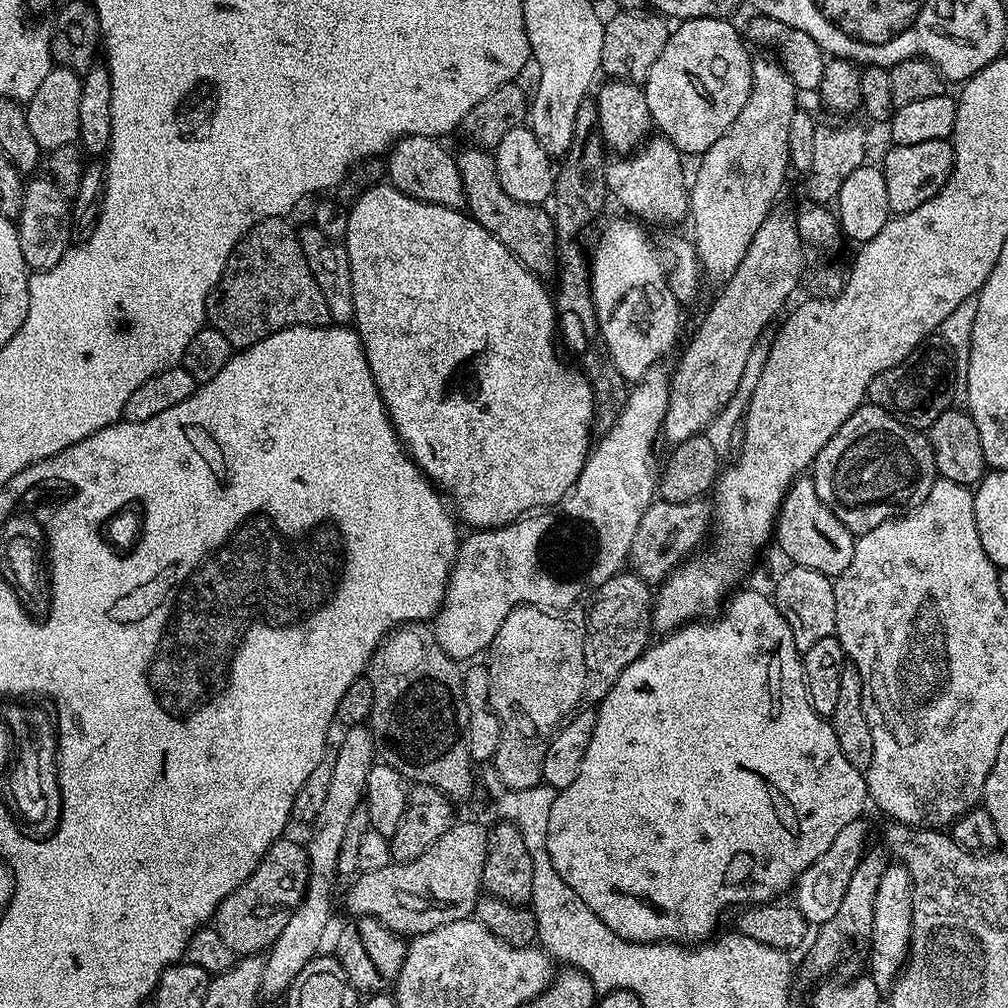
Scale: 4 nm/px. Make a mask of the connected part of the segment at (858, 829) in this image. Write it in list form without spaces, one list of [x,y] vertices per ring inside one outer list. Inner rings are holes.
[[[858,819],[842,826],[842,830],[838,830],[838,838],[834,838],[834,842],[830,842],[830,850],[826,850],[826,854],[822,854],[822,858],[815,860],[795,880],[794,907],[804,915],[809,925],[819,926],[830,918],[834,918],[834,910],[838,910],[838,906],[842,902],[842,894],[846,894],[846,886],[850,886],[850,874],[854,874],[854,866],[858,866],[860,857],[866,851],[864,839],[868,836],[868,828],[864,823],[863,819]]]

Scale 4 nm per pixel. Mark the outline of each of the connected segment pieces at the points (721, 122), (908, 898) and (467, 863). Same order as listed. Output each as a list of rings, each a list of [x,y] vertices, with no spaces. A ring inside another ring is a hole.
[[[718,18],[679,21],[669,31],[666,46],[662,46],[662,54],[658,54],[658,62],[650,66],[648,77],[642,81],[653,125],[658,129],[659,135],[667,138],[682,154],[703,154],[707,148],[714,146],[714,142],[722,138],[730,122],[738,118],[742,106],[746,106],[746,98],[750,98],[753,57],[748,56],[749,45],[741,29],[739,32],[732,23],[731,19]]]
[[[899,862],[889,863],[888,869],[882,874],[882,882],[878,882],[878,894],[874,894],[874,922],[872,923],[872,935],[870,943],[872,949],[868,952],[868,968],[873,982],[881,990],[891,989],[896,983],[896,977],[904,970],[908,963],[908,948],[912,945],[912,915],[914,914],[914,902],[912,901],[912,879],[910,874]]]
[[[472,820],[465,824],[453,823],[422,858],[405,864],[393,862],[382,870],[360,872],[348,888],[348,908],[353,917],[374,918],[405,938],[415,938],[438,926],[469,919],[482,895],[482,870],[487,853],[486,828]]]

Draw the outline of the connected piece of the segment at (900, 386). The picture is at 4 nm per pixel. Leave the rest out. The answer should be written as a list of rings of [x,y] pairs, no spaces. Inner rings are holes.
[[[929,338],[924,341],[922,348],[923,350],[909,356],[898,366],[890,370],[882,370],[882,374],[878,374],[870,382],[867,394],[867,399],[871,403],[878,405],[879,408],[885,408],[907,428],[917,430],[931,428],[938,414],[953,407],[952,379],[956,376],[957,364],[952,357],[950,346],[943,338]],[[925,350],[928,352],[924,352]]]

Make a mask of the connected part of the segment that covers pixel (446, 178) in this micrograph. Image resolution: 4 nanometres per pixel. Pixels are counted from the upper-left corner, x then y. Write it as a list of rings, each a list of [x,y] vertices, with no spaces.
[[[403,136],[386,153],[386,180],[410,198],[460,210],[465,207],[462,174],[458,174],[455,155],[440,144],[434,136]]]

